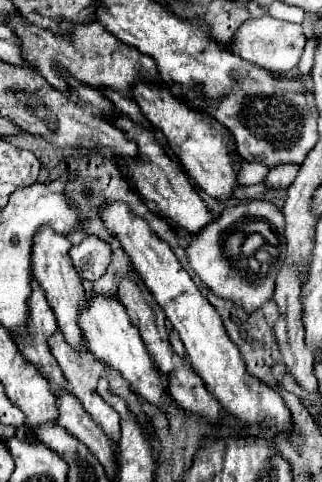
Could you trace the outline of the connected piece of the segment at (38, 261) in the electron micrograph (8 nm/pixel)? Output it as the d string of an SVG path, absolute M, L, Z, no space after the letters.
M49 228L39 230L39 234L35 234L35 238L33 238L33 278L43 288L47 304L51 306L51 310L57 318L63 338L71 344L71 348L83 352L83 350L87 350L87 346L85 346L87 338L79 326L79 314L81 314L81 310L87 308L87 296L85 296L81 280L71 264L69 248L71 248L71 242L67 236L55 234Z

